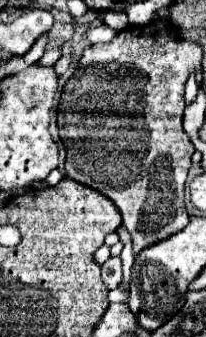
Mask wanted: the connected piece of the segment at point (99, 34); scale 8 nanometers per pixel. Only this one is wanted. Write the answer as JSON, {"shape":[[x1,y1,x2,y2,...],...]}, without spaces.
{"shape":[[101,24,101,26,89,26,85,32,85,38,91,44,97,44,97,42,109,42,109,38,113,38,115,34,117,32,113,28,109,28,107,24]]}

